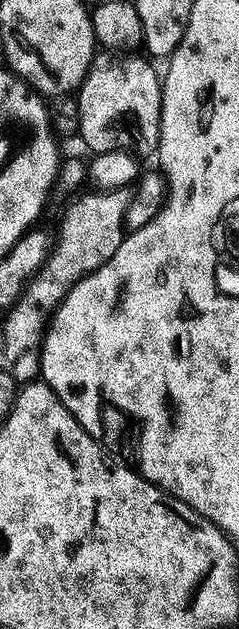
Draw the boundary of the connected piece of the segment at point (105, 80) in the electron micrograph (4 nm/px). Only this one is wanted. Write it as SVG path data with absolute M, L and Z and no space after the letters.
M109 49L94 54L93 64L81 82L76 96L77 111L81 114L81 139L93 153L135 147L150 150L156 148L161 137L159 71L148 58L140 59L133 54L137 53L114 53Z

